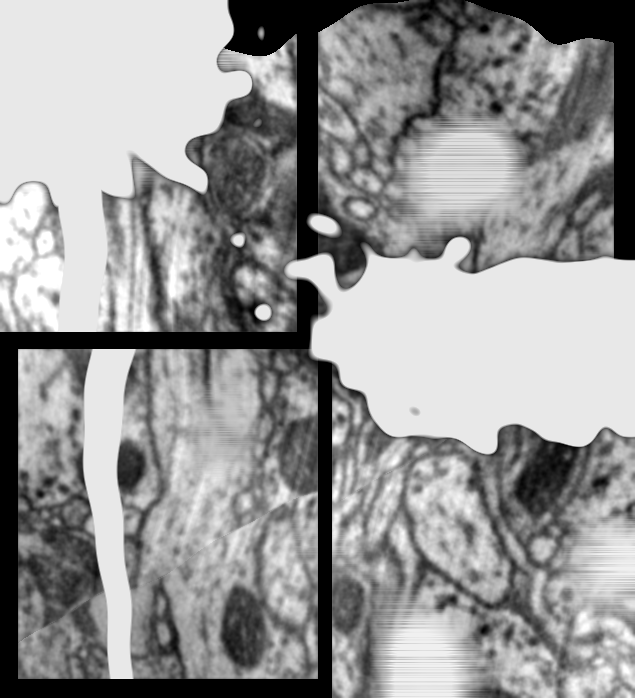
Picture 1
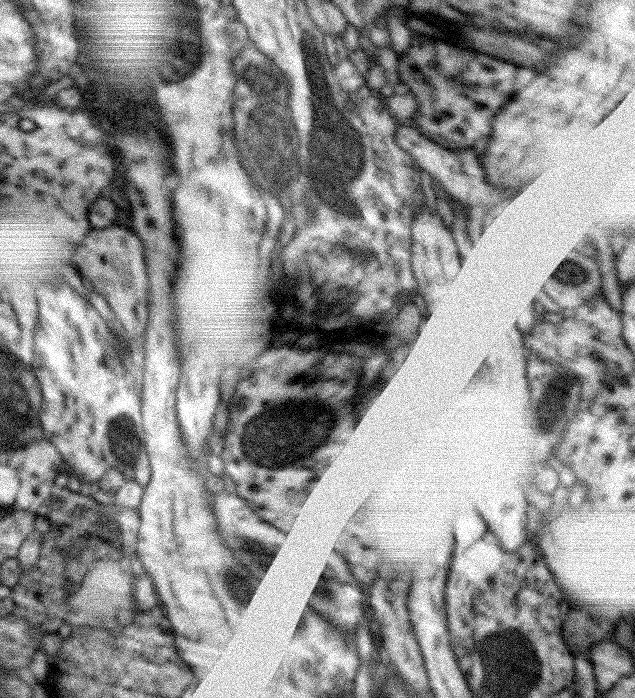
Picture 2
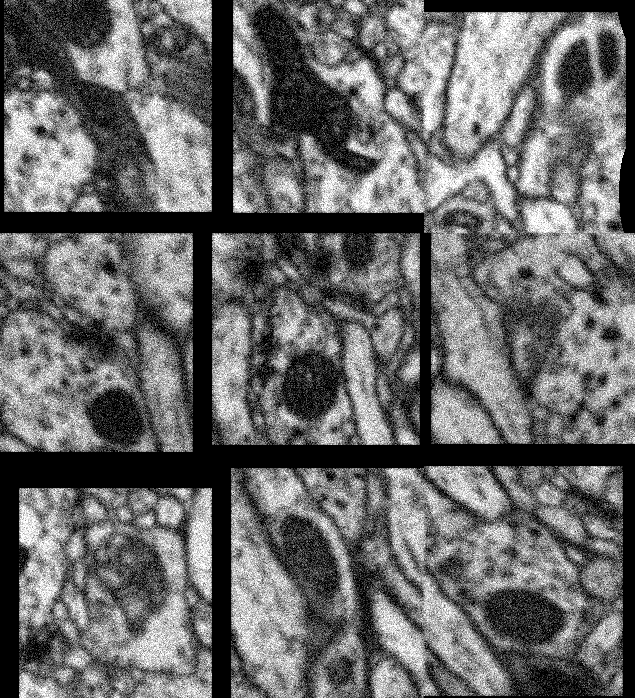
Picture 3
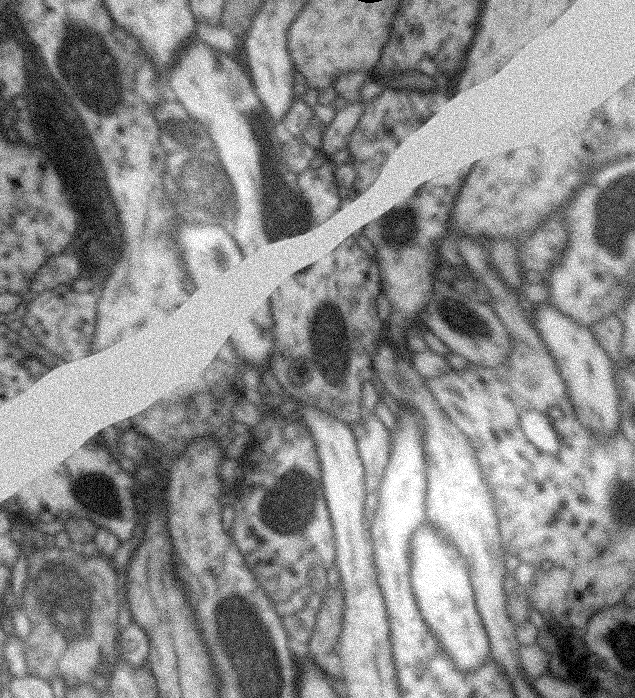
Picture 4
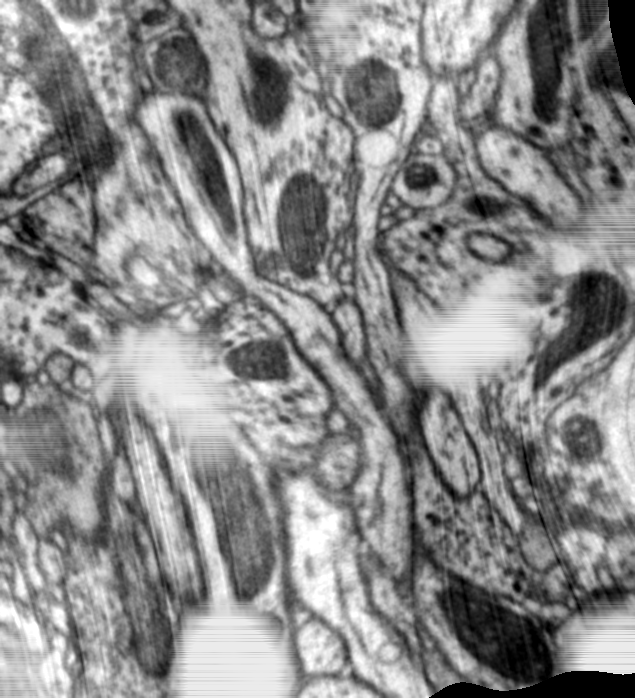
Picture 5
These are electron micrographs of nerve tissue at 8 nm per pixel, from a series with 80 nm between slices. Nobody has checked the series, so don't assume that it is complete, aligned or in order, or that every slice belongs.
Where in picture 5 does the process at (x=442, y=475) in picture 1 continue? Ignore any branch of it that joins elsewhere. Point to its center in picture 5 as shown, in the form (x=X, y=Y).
(x=455, y=459)

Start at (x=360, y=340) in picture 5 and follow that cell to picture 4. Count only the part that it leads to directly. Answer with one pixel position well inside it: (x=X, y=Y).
(x=372, y=439)

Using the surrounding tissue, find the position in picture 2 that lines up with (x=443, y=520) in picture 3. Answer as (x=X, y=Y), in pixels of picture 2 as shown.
(x=473, y=556)

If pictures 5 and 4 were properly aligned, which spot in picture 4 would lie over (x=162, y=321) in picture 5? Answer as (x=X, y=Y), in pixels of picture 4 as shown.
(x=191, y=466)

